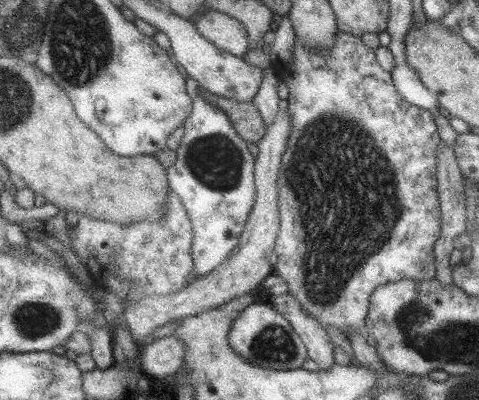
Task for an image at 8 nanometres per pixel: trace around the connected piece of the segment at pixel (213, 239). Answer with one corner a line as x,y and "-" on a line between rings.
187,76
185,91
191,100
190,115
184,120
183,135
175,150
175,162
166,168
170,190
176,193
180,204
192,225
192,271
197,276
206,275
228,257
231,249
238,245
238,237
248,220
255,199
254,158
244,142
232,128
228,116
220,109
209,105
199,95
199,84

